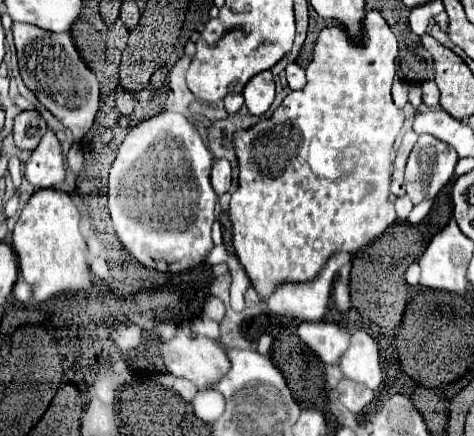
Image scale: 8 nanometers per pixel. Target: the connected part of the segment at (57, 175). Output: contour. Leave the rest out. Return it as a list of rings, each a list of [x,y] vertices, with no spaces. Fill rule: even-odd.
[[[51,130],[41,138],[39,146],[33,150],[25,164],[25,178],[35,188],[55,188],[65,180],[65,160],[61,154],[61,144]]]

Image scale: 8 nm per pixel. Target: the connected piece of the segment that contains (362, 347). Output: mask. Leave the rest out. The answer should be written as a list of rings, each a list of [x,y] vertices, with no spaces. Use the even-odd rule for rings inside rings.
[[[357,330],[351,336],[349,350],[343,354],[339,362],[345,378],[365,384],[365,380],[375,380],[373,388],[377,388],[377,380],[381,380],[381,344],[367,330]]]

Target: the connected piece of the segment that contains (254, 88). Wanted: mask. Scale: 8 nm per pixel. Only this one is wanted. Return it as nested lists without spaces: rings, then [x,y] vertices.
[[[265,70],[253,76],[247,82],[243,96],[245,96],[245,106],[249,108],[249,112],[253,116],[263,116],[275,98],[275,82],[273,82],[271,70]]]

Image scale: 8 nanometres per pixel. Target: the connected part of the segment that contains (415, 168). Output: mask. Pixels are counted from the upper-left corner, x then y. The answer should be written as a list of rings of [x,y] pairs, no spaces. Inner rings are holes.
[[[427,134],[419,136],[405,168],[407,196],[411,202],[419,204],[425,198],[435,198],[453,176],[457,160],[457,152],[447,148],[447,144],[441,140],[435,140]]]

